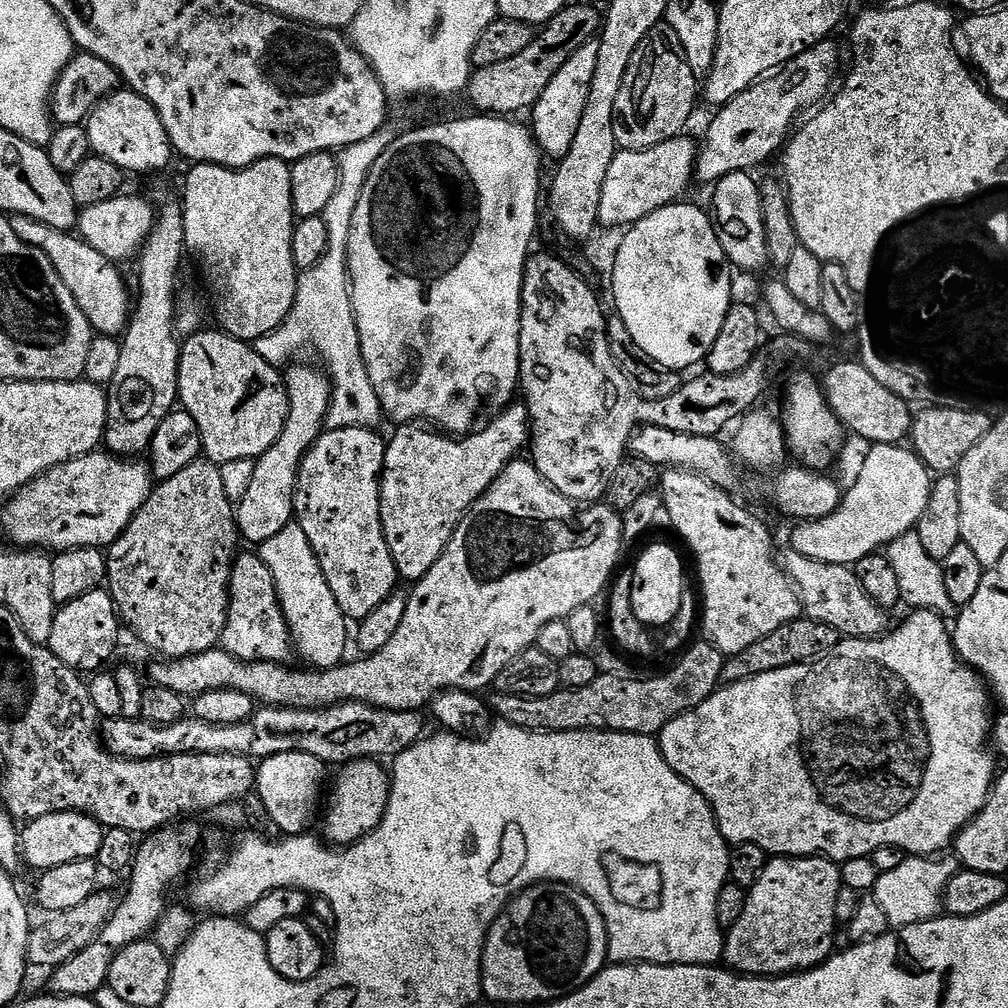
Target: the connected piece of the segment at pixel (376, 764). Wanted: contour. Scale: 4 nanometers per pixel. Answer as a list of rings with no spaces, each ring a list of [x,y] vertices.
[[[379,759],[350,760],[339,769],[332,793],[328,796],[328,809],[324,812],[323,839],[332,846],[347,846],[364,839],[382,822],[388,809],[392,782],[390,772]]]

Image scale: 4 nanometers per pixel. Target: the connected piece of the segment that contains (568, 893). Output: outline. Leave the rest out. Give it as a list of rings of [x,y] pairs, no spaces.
[[[545,882],[535,885],[531,888],[525,888],[519,896],[512,897],[512,901],[508,903],[507,908],[501,912],[500,917],[492,924],[492,929],[488,931],[488,940],[484,944],[484,953],[482,954],[482,962],[480,963],[480,987],[483,995],[488,996],[496,1004],[544,1004],[551,1005],[552,1001],[560,1000],[569,992],[575,992],[577,988],[586,986],[601,972],[606,966],[608,960],[608,931],[604,925],[602,914],[598,910],[598,906],[594,906],[594,902],[589,896],[578,891],[567,884],[553,884]]]

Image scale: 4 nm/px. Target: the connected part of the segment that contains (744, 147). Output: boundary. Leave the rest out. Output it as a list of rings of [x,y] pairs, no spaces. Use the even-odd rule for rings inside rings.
[[[829,38],[821,44],[815,44],[813,48],[807,48],[798,54],[798,58],[757,80],[717,111],[720,113],[713,118],[708,128],[708,145],[702,148],[698,180],[712,186],[726,174],[756,170],[752,168],[766,163],[776,151],[777,155],[785,147],[793,131],[792,123],[799,118],[800,112],[807,108],[815,109],[829,99],[828,91],[840,68],[840,52],[834,41]]]

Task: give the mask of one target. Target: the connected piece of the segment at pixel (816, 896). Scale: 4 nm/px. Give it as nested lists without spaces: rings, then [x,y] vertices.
[[[822,856],[772,858],[762,878],[747,889],[746,906],[724,937],[723,963],[746,976],[786,976],[807,972],[833,955],[832,939],[838,925],[834,902],[838,902],[840,864]]]

